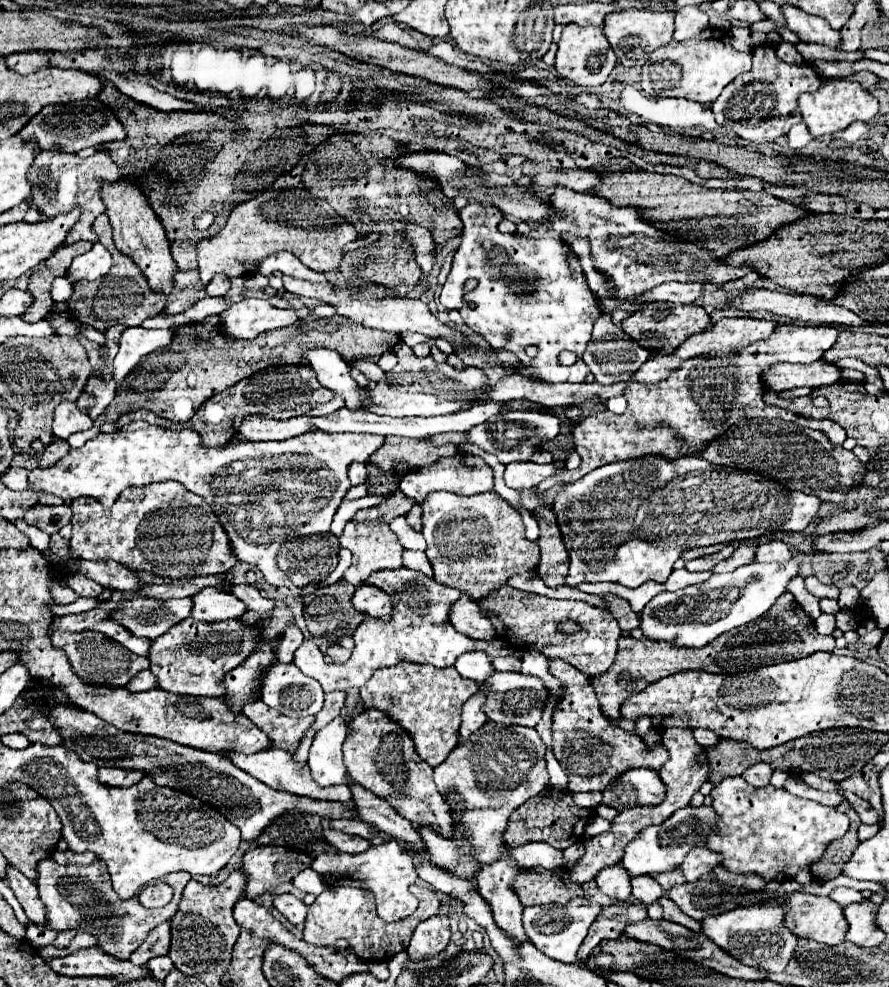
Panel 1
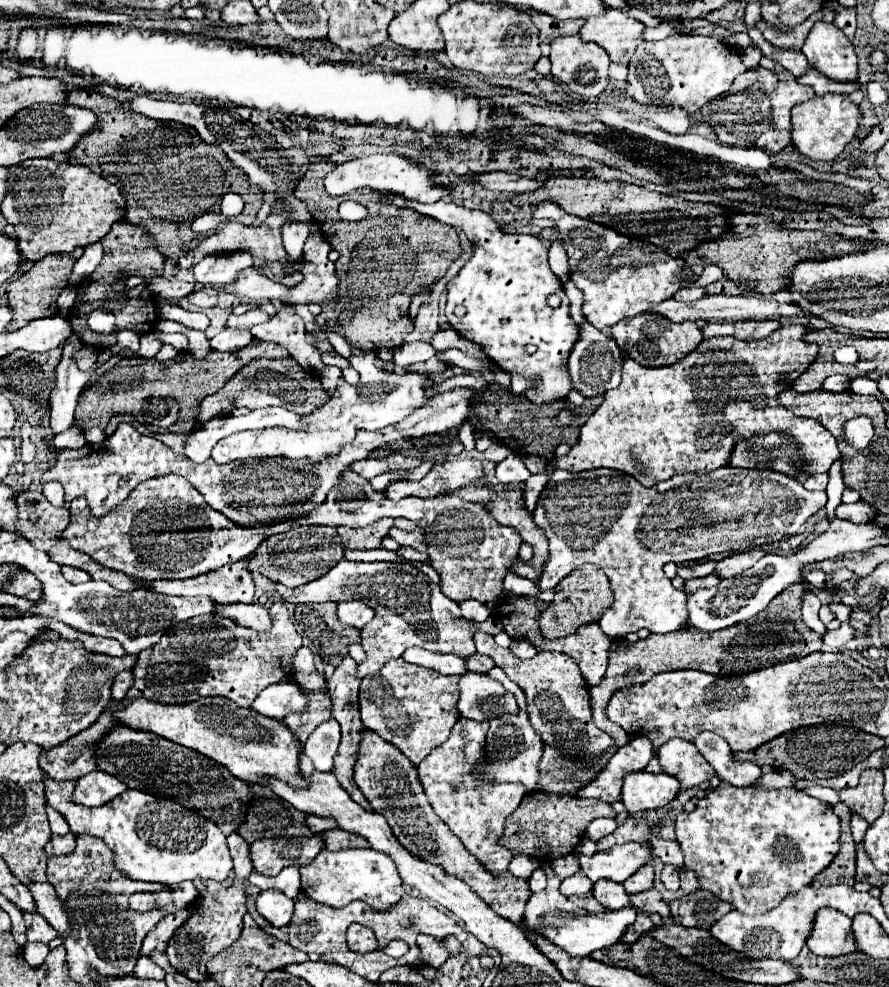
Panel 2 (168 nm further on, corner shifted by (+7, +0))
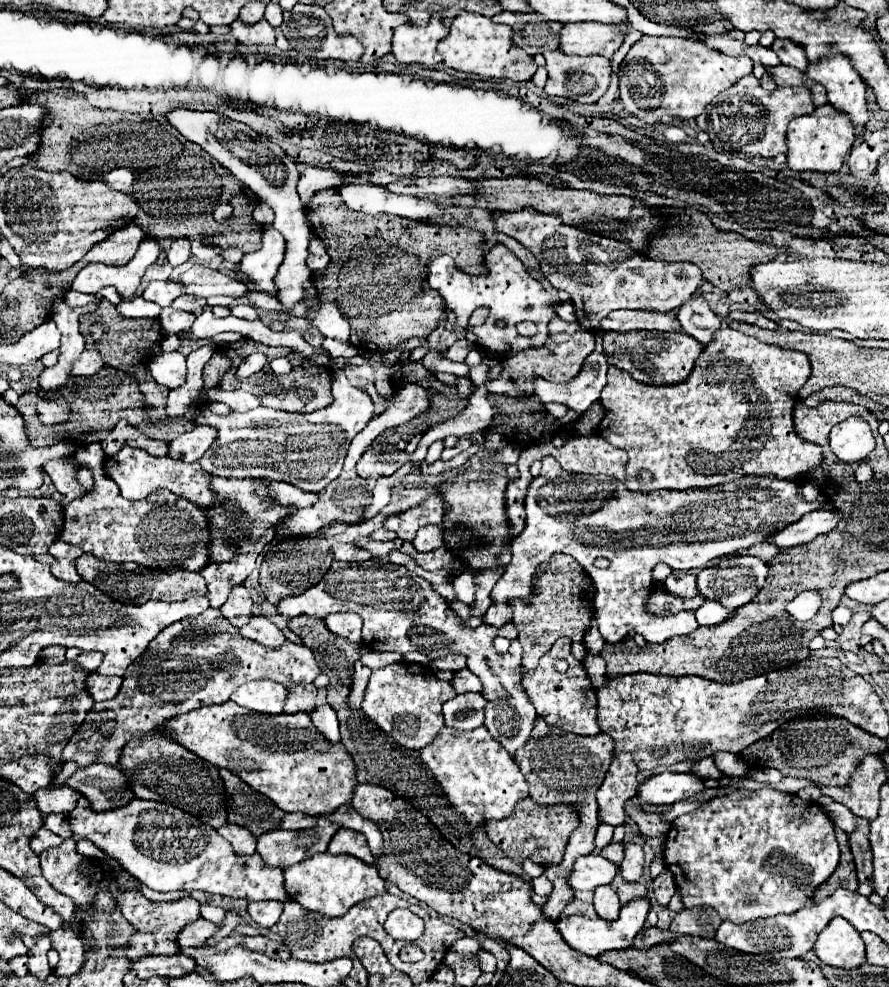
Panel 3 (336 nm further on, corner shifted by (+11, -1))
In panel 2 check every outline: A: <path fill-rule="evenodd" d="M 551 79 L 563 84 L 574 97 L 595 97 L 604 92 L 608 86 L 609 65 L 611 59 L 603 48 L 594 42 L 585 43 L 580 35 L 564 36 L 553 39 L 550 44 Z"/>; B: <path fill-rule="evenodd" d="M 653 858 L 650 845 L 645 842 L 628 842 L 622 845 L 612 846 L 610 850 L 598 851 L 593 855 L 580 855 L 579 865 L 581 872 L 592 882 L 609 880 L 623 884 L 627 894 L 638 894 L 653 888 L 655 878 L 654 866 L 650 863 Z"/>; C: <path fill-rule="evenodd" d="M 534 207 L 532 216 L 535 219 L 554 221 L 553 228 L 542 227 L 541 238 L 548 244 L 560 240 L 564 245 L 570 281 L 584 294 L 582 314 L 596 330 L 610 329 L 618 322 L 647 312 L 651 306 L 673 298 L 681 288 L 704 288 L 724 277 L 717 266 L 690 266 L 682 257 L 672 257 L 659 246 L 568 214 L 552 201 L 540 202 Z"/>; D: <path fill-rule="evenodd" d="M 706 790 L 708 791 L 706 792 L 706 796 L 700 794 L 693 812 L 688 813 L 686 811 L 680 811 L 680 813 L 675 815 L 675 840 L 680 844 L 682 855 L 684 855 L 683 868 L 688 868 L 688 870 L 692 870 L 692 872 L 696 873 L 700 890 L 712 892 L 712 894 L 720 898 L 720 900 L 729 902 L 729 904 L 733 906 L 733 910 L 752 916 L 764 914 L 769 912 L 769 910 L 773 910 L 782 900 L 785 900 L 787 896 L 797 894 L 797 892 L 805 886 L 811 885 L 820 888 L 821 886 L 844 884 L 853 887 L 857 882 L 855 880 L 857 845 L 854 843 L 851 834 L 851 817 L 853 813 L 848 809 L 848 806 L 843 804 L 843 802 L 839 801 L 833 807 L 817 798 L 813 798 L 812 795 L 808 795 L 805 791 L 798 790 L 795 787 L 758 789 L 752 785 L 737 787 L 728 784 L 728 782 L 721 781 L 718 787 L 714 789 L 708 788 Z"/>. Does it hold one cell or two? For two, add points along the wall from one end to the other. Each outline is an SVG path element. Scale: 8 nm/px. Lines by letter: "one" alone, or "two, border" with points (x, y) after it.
A: one
B: two, border (649, 862), (638, 868), (623, 883)
C: one
D: two, border (833, 807), (832, 810), (839, 820), (839, 849), (830, 863), (813, 878), (811, 884)

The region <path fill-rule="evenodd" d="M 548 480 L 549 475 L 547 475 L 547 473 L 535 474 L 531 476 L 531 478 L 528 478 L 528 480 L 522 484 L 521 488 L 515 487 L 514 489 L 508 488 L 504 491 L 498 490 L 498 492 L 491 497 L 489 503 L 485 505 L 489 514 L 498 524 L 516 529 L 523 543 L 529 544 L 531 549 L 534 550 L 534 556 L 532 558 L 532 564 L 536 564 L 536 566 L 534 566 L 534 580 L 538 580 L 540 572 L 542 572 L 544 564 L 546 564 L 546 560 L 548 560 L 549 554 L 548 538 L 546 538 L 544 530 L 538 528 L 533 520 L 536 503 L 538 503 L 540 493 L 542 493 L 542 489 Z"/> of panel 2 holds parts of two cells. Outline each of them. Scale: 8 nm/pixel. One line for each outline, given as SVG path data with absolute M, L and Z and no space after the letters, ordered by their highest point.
M540 473L531 476L531 478L528 478L528 480L522 484L524 504L529 514L533 514L540 493L542 493L542 489L548 480L549 475L547 475L547 473Z
M522 488L498 490L485 507L498 524L516 529L523 543L529 544L534 550L532 558L532 564L536 564L534 566L534 580L538 580L540 572L548 560L548 538L546 538L544 530L536 526L533 514L527 512Z

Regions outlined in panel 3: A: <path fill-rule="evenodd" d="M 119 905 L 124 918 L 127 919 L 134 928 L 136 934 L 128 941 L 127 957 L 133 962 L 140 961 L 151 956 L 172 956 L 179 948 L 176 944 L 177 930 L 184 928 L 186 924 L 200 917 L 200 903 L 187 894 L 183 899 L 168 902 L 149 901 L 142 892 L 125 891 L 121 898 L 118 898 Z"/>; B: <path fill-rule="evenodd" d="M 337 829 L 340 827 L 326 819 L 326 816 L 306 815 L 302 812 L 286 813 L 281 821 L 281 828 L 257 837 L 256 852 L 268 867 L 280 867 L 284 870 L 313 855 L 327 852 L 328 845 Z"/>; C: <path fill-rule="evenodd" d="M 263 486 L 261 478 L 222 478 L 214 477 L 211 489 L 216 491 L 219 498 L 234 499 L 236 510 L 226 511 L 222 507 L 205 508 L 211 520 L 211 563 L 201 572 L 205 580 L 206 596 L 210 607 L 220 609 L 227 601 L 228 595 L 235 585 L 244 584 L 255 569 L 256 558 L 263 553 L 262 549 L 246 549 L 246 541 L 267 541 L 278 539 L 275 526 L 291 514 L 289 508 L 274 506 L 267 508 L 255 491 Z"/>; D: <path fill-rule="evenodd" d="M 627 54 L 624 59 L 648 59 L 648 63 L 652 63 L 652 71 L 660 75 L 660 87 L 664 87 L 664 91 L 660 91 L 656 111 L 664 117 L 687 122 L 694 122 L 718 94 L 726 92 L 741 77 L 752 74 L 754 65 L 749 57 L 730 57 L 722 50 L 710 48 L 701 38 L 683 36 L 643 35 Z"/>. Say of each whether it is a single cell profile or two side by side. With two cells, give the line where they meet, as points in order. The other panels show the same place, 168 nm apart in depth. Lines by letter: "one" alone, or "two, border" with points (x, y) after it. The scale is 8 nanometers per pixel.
A: one
B: two, border (317, 816), (315, 824), (310, 828), (281, 828)
C: one
D: one

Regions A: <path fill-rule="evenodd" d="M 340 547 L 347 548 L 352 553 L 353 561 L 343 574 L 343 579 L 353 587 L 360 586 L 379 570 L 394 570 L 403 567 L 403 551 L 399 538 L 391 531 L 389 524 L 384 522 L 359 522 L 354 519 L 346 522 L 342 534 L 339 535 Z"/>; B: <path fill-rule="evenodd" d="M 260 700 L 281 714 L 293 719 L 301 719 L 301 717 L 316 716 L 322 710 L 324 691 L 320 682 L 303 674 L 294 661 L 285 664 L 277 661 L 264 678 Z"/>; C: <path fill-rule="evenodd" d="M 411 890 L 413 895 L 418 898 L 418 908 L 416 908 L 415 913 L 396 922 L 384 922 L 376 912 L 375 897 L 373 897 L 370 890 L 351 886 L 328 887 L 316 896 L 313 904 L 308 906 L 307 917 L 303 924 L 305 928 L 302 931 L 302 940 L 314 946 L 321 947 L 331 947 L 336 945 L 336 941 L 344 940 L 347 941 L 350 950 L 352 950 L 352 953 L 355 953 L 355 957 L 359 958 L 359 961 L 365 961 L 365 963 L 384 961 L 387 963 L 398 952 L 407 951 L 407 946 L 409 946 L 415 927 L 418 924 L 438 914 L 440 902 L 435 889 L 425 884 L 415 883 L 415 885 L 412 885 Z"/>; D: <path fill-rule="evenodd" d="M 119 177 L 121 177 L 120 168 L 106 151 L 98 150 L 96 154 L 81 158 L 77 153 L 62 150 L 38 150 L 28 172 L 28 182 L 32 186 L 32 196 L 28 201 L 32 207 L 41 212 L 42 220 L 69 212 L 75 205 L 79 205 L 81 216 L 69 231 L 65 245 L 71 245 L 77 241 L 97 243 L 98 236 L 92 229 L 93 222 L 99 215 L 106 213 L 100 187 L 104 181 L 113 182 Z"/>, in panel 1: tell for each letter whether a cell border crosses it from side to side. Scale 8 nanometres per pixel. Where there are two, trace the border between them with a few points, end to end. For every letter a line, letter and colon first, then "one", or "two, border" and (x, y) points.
A: one
B: one
C: one
D: one

